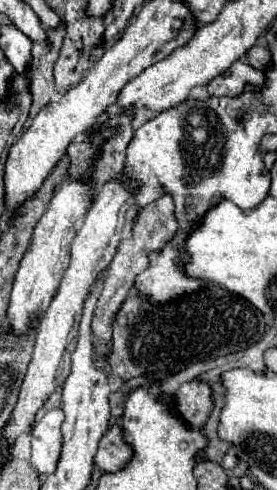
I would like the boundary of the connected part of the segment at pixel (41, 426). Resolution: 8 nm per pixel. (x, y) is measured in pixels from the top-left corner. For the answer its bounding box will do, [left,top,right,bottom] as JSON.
[32,408,64,474]

